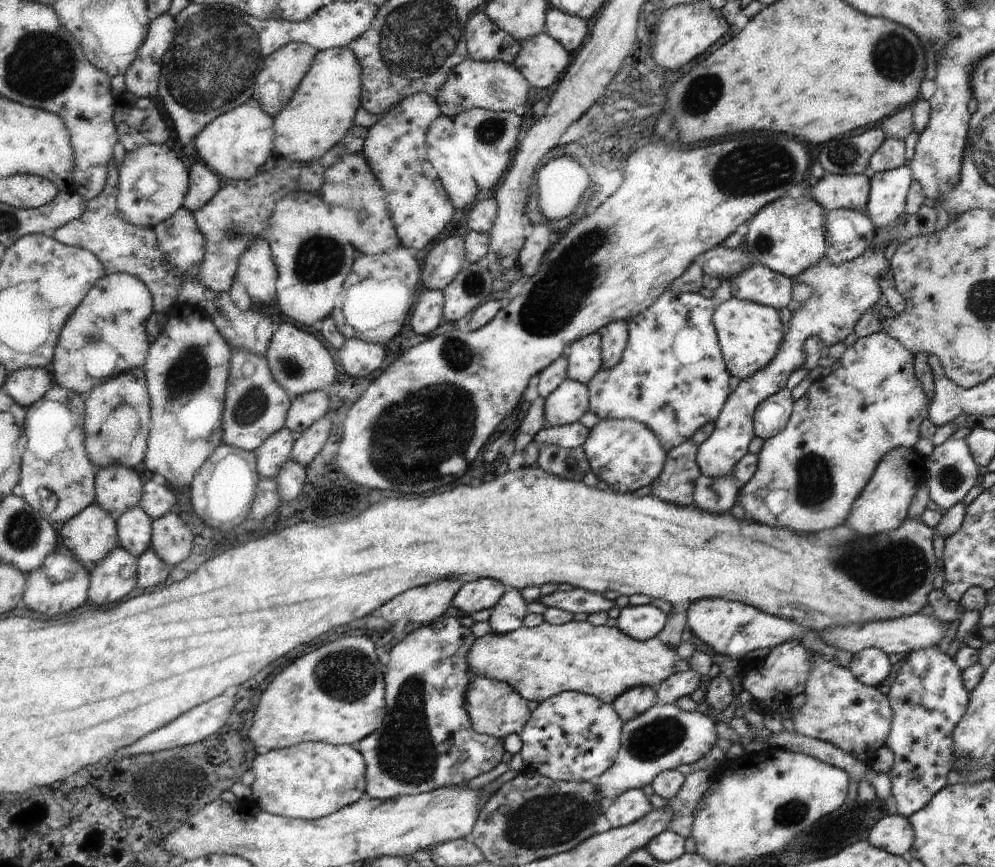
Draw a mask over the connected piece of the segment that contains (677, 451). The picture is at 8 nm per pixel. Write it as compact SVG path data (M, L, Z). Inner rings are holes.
M683 440L667 452L663 474L651 484L651 494L675 504L693 504L695 488L703 472L697 462L699 446L693 440Z

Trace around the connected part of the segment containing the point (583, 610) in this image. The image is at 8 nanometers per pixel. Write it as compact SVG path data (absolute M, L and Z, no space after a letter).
M559 590L553 592L551 596L543 596L541 604L545 604L547 608L557 608L557 610L565 610L567 614L575 616L575 614L599 614L599 612L609 612L613 608L611 602L607 602L605 598L585 592L585 590Z

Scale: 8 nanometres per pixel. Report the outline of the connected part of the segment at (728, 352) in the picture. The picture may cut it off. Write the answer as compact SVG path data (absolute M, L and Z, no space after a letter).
M731 296L729 300L715 306L715 310L711 312L711 322L715 328L721 358L727 364L731 376L735 376L737 380L751 376L753 372L759 372L759 368L767 368L777 346L783 344L785 326L781 326L777 312L763 304Z

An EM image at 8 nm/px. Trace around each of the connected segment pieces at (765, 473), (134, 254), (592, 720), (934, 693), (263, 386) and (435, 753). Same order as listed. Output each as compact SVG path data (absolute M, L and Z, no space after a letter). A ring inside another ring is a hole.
M883 332L855 340L853 346L843 352L829 376L815 380L805 396L793 404L785 428L763 442L757 454L757 470L739 490L745 516L767 526L785 526L791 532L823 532L845 524L853 502L871 476L875 476L883 456L899 446L913 448L919 422L927 418L925 398L913 376L911 362L911 354L901 350L895 340L887 338Z
M111 160L111 168L107 170L107 184L103 190L103 196L87 202L87 208L81 218L67 222L63 228L57 230L57 240L67 244L67 246L77 246L95 252L99 260L103 262L103 268L107 268L107 274L133 274L139 276L153 292L155 296L155 312L159 312L159 304L163 304L163 298L173 296L173 288L177 282L169 278L163 270L163 254L159 254L157 244L155 244L155 232L153 230L141 230L133 228L131 224L123 222L119 212L117 212L117 180L119 180L119 168L117 160ZM169 290L169 292L167 292ZM165 292L165 294L163 294ZM161 298L161 302L159 302Z
M559 692L551 700L541 702L527 728L521 732L521 758L527 770L533 770L553 782L589 782L593 784L603 772L607 772L621 746L623 720L613 710L613 704L605 704L595 696L577 692Z
M933 644L931 648L917 648L915 652L909 652L901 664L897 664L897 674L885 694L885 700L891 708L891 720L883 748L893 754L893 764L887 770L893 790L893 810L909 818L947 788L953 734L967 716L971 698L955 660L951 660L939 644Z
M231 346L231 380L227 380L227 404L223 406L221 444L255 452L261 444L267 444L275 432L287 428L287 412L291 412L291 404L293 398L271 372L271 362L267 356L261 356L251 348Z
M459 616L437 620L431 626L423 626L411 632L403 642L399 642L389 654L391 662L387 666L387 720L379 732L371 734L357 750L367 758L367 796L373 800L399 800L399 796L419 796L435 792L437 788L467 786L473 778L479 778L499 764L503 764L505 740L495 736L479 734L471 724L471 714L467 708L467 696L475 678L471 676L471 666L467 664L467 652L477 638L469 628L463 626Z

